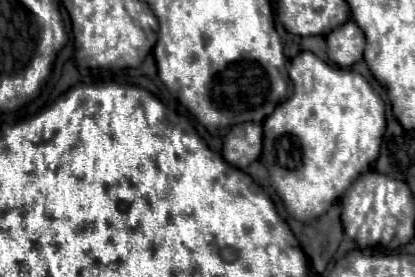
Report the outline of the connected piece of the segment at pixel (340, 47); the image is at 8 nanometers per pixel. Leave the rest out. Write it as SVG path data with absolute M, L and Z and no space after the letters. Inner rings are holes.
M348 20L346 24L330 32L326 40L328 40L328 56L334 64L348 68L358 60L362 60L366 40L364 40L364 32L356 26L354 20Z

